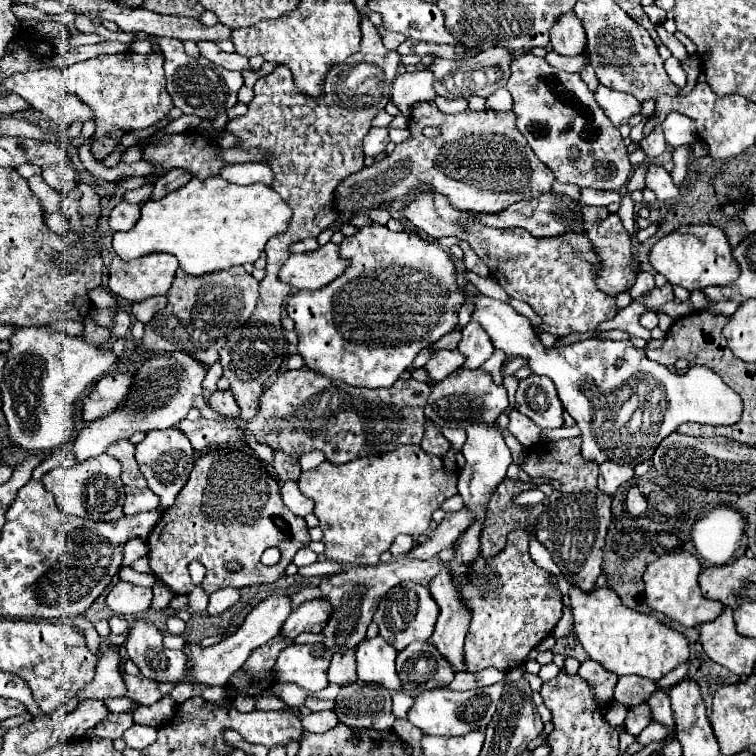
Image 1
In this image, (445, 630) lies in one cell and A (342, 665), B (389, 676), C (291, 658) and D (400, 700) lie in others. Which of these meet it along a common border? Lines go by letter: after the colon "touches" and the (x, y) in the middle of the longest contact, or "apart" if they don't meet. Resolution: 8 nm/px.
A: apart
B: apart
C: apart
D: apart

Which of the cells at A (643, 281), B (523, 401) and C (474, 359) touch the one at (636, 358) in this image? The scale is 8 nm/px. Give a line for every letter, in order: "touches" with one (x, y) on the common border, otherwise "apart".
A: apart
B: touches (554, 387)
C: touches (485, 332)

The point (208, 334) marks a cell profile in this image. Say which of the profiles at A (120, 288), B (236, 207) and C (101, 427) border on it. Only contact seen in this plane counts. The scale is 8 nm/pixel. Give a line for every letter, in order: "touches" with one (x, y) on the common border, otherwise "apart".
A: touches (172, 281)
B: touches (210, 272)
C: touches (185, 354)

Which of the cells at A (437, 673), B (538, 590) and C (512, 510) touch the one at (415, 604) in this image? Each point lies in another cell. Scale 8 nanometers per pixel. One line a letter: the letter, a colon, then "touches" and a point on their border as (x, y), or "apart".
A: touches (412, 642)
B: apart
C: apart

